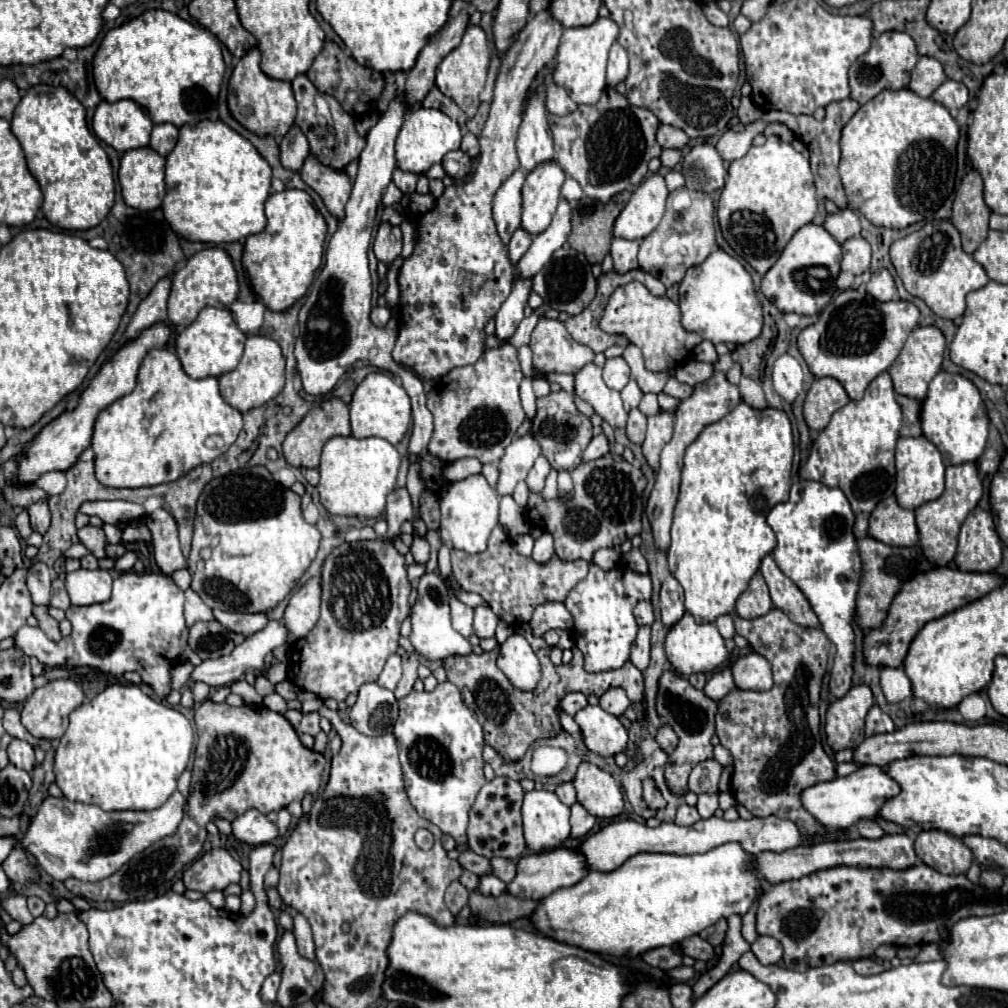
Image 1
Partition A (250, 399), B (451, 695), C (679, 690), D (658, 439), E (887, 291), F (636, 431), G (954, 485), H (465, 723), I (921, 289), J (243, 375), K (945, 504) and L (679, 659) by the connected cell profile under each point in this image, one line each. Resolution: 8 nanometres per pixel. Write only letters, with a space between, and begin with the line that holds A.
A J
B H
C
D
E
F
G K
I
L

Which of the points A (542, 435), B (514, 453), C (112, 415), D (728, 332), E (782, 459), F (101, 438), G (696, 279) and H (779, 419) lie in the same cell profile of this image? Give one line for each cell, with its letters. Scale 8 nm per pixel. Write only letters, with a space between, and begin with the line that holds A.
A
B
C F
D G
E H

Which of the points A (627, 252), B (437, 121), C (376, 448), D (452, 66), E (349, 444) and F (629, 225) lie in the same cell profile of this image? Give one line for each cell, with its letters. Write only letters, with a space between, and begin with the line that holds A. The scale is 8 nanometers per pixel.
A
B
C E
D
F

